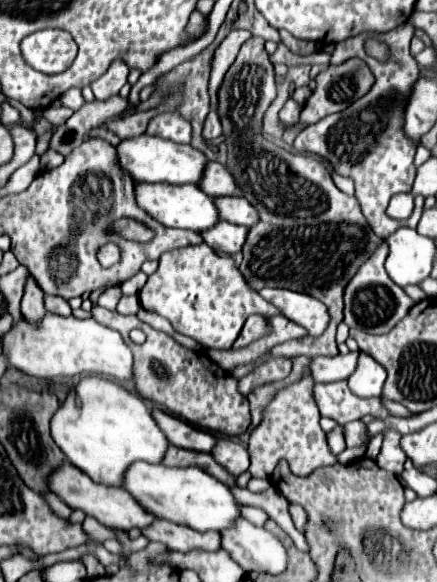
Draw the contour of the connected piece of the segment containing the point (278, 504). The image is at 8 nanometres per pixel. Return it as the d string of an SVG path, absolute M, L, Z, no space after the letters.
M270 486L268 490L264 490L260 494L252 494L248 488L231 487L230 490L240 504L262 508L292 538L292 542L298 550L308 552L308 542L306 542L304 534L300 534L292 524L292 518L290 518L290 512L288 512L288 500L274 486Z

